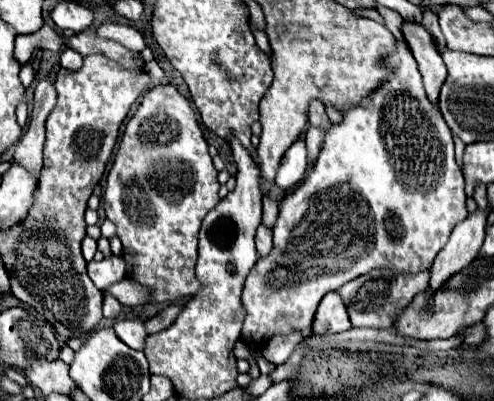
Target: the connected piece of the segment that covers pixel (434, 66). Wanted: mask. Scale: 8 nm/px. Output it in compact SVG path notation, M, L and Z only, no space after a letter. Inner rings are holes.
M403 22L403 34L405 34L409 50L413 52L415 60L419 64L419 72L423 76L427 98L437 106L439 90L441 90L445 76L447 76L447 68L443 64L443 58L435 50L431 34L421 24Z

